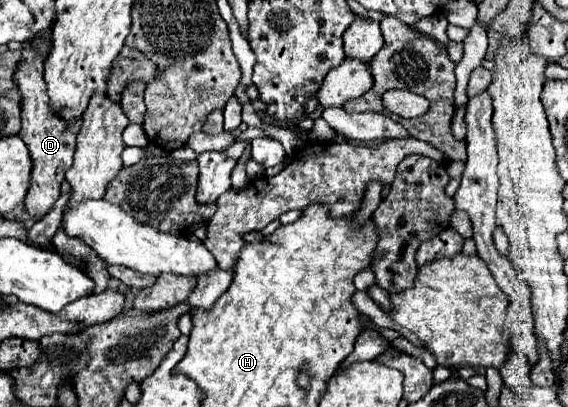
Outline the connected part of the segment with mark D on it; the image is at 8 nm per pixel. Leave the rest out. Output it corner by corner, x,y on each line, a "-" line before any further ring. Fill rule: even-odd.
22,49
22,63
20,63
20,71
16,73
16,83
18,83
18,89
22,93
22,131
20,131
20,137
24,139
26,147
30,149
30,159
32,159
30,189
24,197
24,207
26,207
28,215
32,215
34,219
42,219
46,213
50,213
54,203
58,201
60,183
64,181
64,173
72,167
72,155
74,155
74,147
76,147
76,131
78,131
78,127
74,127
74,131
66,131
66,123
62,123
62,119
58,119
58,115
54,115
54,111
50,111
42,67
44,67
44,55
38,55
30,49

